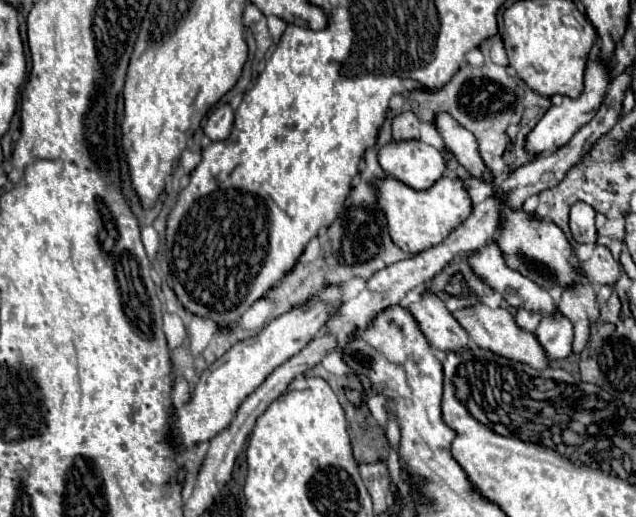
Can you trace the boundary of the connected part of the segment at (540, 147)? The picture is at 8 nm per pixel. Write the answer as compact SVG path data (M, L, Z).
M591 57L587 59L587 69L585 69L585 89L583 93L577 97L577 99L571 99L571 97L563 97L563 103L561 105L553 105L545 115L543 119L537 123L537 127L527 135L527 151L529 153L547 153L547 151L557 151L559 147L567 145L571 141L571 137L583 127L587 125L595 113L599 111L599 105L603 103L603 97L607 93L607 87L609 87L609 81L611 81L611 69L609 69L609 61L601 61L597 57Z

